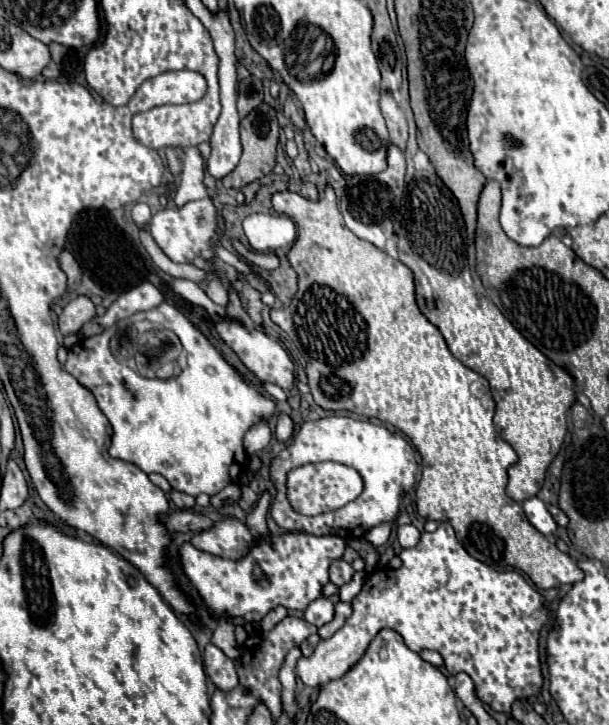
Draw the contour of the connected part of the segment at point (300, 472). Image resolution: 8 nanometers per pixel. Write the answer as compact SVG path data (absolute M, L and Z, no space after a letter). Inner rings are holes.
M311 463L293 469L287 475L287 497L291 507L301 515L321 515L345 507L349 501L357 499L363 491L363 477L349 465L343 463Z

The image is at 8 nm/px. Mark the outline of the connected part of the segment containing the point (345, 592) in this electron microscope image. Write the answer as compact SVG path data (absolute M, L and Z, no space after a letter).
M355 573L353 579L341 587L341 591L339 591L341 601L351 601L355 595L359 595L359 591L363 587L363 581L365 581L365 573Z

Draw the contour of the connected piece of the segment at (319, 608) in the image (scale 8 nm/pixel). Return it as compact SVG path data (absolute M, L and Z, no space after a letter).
M319 597L305 609L303 617L305 617L307 623L311 623L315 627L321 627L321 625L325 625L333 619L333 603L325 597Z

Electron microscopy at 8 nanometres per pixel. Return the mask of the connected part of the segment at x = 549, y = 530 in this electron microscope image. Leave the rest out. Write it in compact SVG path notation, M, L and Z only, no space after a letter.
M537 497L527 499L527 501L523 503L523 511L525 511L527 519L531 521L531 525L533 525L537 531L541 531L543 535L549 537L549 535L553 535L553 533L557 531L557 523L553 521L551 513L547 511L547 507L545 507L545 503L543 503L541 499L537 499Z

